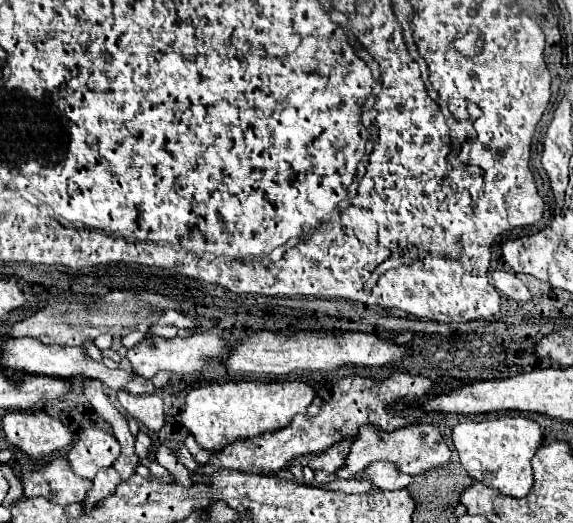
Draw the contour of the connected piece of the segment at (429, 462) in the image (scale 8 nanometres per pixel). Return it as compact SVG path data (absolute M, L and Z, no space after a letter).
M411 424L393 432L379 432L371 426L363 426L361 434L357 436L357 442L353 442L349 456L345 458L345 464L335 472L337 480L357 480L361 472L375 460L385 460L397 466L399 472L415 476L425 470L431 470L435 466L445 466L451 458L451 450L441 438L439 430L431 424Z

